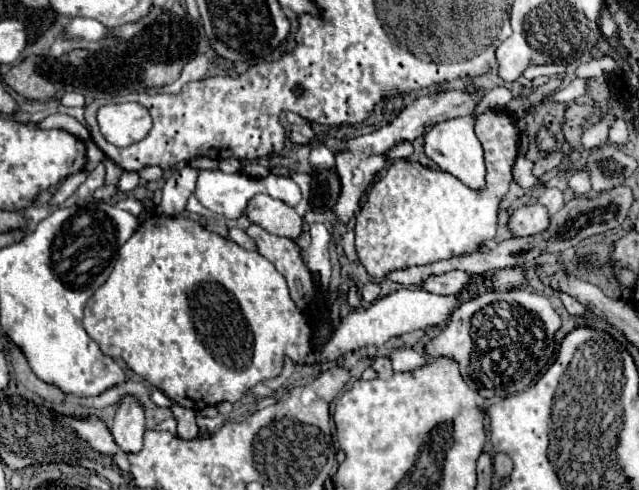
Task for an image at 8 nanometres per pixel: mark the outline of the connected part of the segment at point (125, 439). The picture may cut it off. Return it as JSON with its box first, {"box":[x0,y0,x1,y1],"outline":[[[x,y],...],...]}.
{"box":[111,394,145,452],"outline":[[[133,394],[121,398],[115,422],[111,426],[115,442],[125,452],[139,452],[143,446],[143,432],[145,432],[145,410]]]}

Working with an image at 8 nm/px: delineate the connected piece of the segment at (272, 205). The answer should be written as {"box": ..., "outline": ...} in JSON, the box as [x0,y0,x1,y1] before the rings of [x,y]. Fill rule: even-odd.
{"box":[245,194,303,240],"outline":[[[267,194],[253,196],[245,208],[245,214],[251,224],[261,226],[275,236],[287,236],[295,240],[303,230],[301,216],[291,206],[285,206],[285,202]]]}

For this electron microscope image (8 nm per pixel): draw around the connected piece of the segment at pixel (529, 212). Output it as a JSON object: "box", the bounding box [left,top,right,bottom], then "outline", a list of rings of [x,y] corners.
{"box":[507,204,549,236],"outline":[[[539,204],[521,206],[515,212],[511,212],[507,230],[513,236],[531,236],[531,234],[543,232],[547,228],[547,224],[549,224],[549,214],[543,206],[539,206]]]}

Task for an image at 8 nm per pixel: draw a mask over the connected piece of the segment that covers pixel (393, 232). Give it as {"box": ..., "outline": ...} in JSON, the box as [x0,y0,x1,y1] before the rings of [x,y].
{"box":[355,108,521,280],"outline":[[[491,108],[475,116],[475,134],[479,142],[483,144],[485,168],[487,168],[485,188],[481,190],[469,190],[469,186],[465,186],[459,178],[453,178],[453,174],[445,170],[433,170],[423,164],[413,164],[409,160],[395,160],[383,172],[383,176],[377,174],[355,220],[357,256],[373,280],[381,280],[391,270],[399,270],[407,266],[423,266],[423,264],[431,264],[443,258],[473,252],[475,248],[483,246],[483,242],[495,236],[497,210],[503,196],[509,190],[509,184],[513,182],[511,172],[517,158],[521,128],[517,124],[517,118],[513,118],[509,112]]]}

